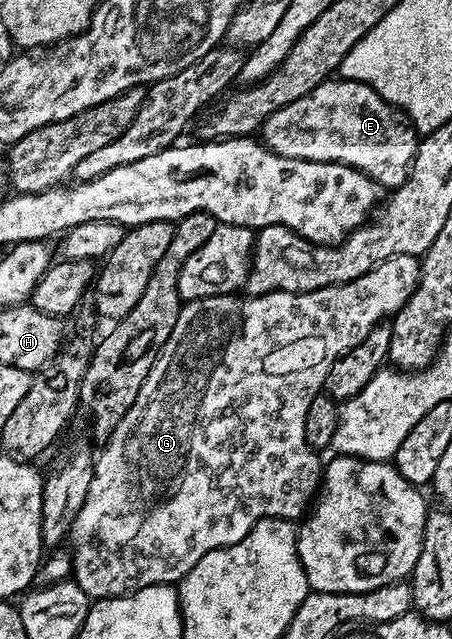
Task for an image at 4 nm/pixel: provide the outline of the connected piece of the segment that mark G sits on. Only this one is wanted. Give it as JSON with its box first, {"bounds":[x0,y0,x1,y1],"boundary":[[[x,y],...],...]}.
{"bounds":[68,254,419,600],"boundary":[[[400,254],[399,256],[388,258],[384,262],[380,262],[380,266],[368,270],[368,274],[364,274],[352,282],[324,286],[320,290],[312,290],[311,292],[266,292],[263,296],[231,294],[228,296],[213,296],[212,298],[204,298],[203,300],[185,301],[180,310],[180,314],[176,318],[176,326],[172,330],[168,342],[164,342],[162,353],[156,358],[152,370],[148,370],[148,378],[144,378],[144,386],[140,386],[140,394],[136,394],[136,402],[132,402],[132,406],[120,417],[118,424],[111,430],[110,435],[105,437],[103,444],[106,445],[103,446],[102,452],[100,448],[94,461],[92,486],[88,490],[88,498],[84,498],[84,506],[80,506],[80,514],[76,514],[76,522],[72,522],[72,530],[68,537],[68,548],[72,553],[72,579],[75,584],[80,586],[80,590],[84,590],[84,594],[94,600],[107,600],[110,596],[128,596],[130,593],[140,590],[144,586],[156,586],[157,584],[177,585],[186,577],[188,570],[192,570],[192,566],[196,566],[196,562],[200,562],[200,558],[204,558],[204,554],[208,554],[217,548],[227,548],[230,544],[240,542],[240,538],[244,538],[244,534],[248,534],[248,530],[252,530],[252,526],[256,522],[260,522],[264,518],[280,518],[281,520],[297,521],[299,517],[307,511],[311,501],[315,499],[316,493],[320,488],[320,481],[324,475],[323,461],[318,461],[319,453],[315,451],[315,449],[310,448],[304,438],[304,417],[308,414],[308,405],[312,403],[312,398],[316,398],[323,391],[326,379],[328,378],[328,370],[332,370],[334,363],[336,363],[345,352],[352,350],[360,342],[364,342],[364,338],[368,338],[371,330],[378,324],[383,323],[387,318],[394,317],[394,315],[406,305],[408,298],[412,298],[412,294],[418,285],[419,269],[419,257]]]}

